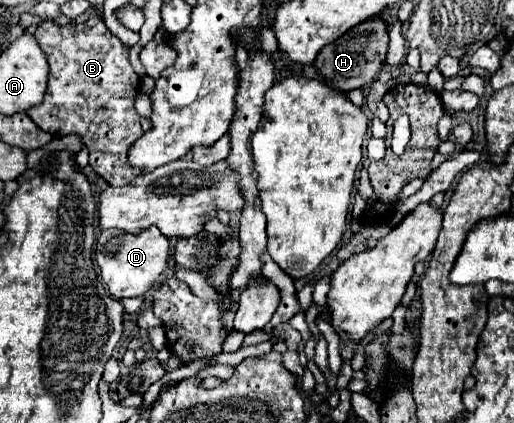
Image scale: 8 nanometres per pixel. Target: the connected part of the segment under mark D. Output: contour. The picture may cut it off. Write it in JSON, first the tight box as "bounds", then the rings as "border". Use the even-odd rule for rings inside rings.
{"bounds":[95,227,171,299],"border":[[[153,227],[141,231],[139,235],[129,235],[119,229],[107,229],[101,231],[101,235],[95,241],[95,261],[101,269],[105,285],[109,287],[109,293],[115,299],[141,297],[155,287],[155,283],[161,279],[163,271],[167,269],[169,249],[171,249],[169,239]]]}

